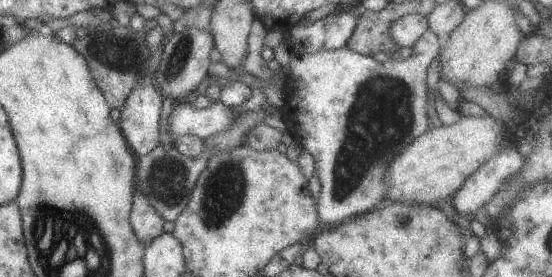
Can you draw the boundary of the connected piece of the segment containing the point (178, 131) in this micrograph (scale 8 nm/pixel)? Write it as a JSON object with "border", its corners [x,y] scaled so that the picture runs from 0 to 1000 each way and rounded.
{"border":[[[346,361],[317,365],[303,426],[310,509],[332,484],[350,484],[366,502],[389,477],[411,473],[433,412],[418,404],[400,368],[386,368],[366,394],[346,383]]]}

